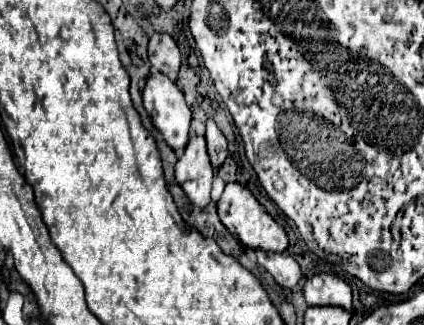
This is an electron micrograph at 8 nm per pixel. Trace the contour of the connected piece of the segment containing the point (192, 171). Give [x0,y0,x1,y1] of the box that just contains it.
[175,135,213,207]

